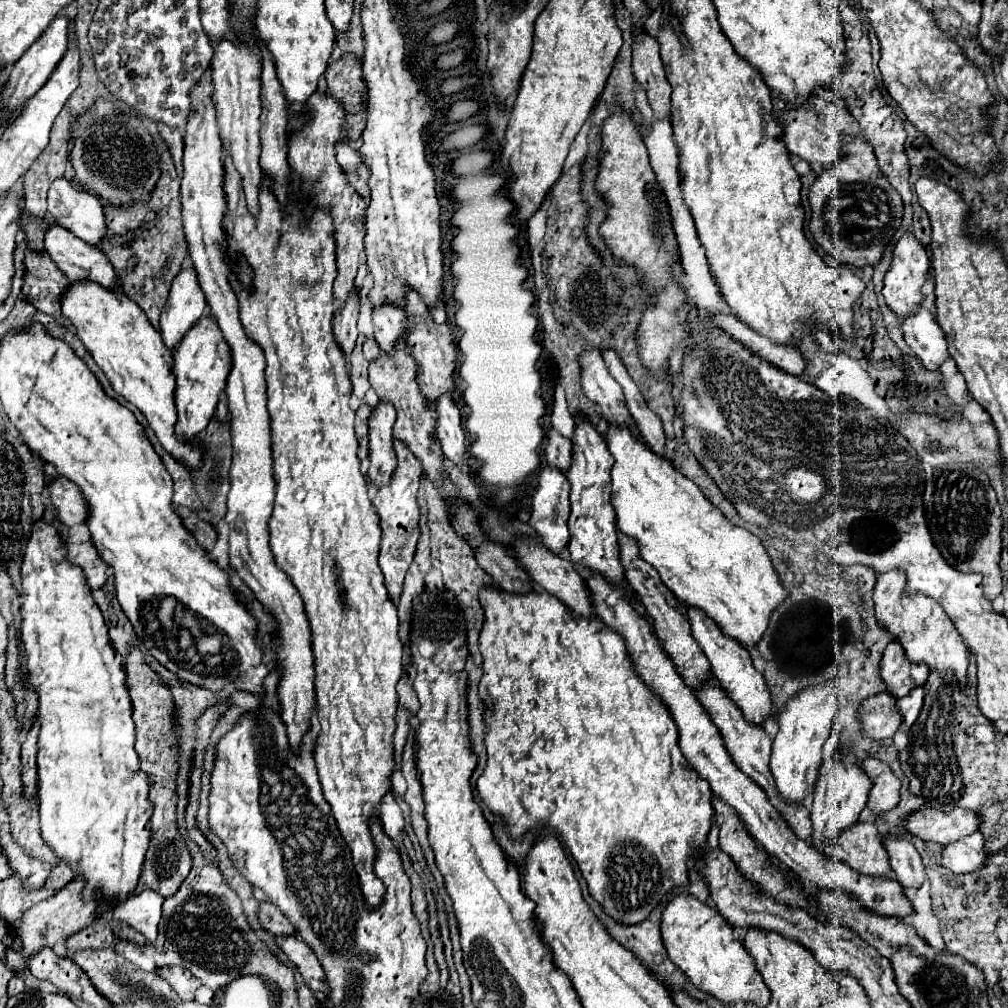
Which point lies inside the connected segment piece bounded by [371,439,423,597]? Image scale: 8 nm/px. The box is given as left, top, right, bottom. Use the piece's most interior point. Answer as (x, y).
(396, 504)

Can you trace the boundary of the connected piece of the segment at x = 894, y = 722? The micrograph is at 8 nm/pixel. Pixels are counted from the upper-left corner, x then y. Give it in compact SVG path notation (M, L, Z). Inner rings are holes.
M887 691L867 699L861 705L859 715L863 721L863 731L871 739L893 737L903 723L903 717L895 707L895 697Z

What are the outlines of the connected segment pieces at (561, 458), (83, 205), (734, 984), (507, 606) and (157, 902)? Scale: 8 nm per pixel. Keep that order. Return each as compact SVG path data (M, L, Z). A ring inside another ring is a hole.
M555 429L547 433L547 447L545 447L545 459L547 463L559 467L563 473L567 473L571 465L571 439L559 435Z
M57 179L49 189L49 213L67 231L97 247L107 231L103 207L97 197L73 189L69 179Z
M679 893L663 909L661 933L669 959L705 993L715 995L723 1003L753 1001L761 1007L765 1007L771 999L755 961L733 935L733 927L717 913L715 907L691 897L689 893Z
M481 587L481 605L485 611L485 623L479 637L479 649L483 655L483 677L479 683L479 693L487 707L487 767L483 775L477 779L477 791L485 805L505 821L507 831L511 837L519 839L531 825L533 827L547 827L559 835L565 843L573 859L577 861L583 877L587 879L591 895L603 905L605 913L611 915L615 921L633 925L643 919L657 907L659 899L673 887L685 885L689 881L687 859L699 853L707 843L707 833L713 821L713 807L711 807L711 789L709 783L699 777L699 773L687 763L679 749L679 731L671 713L663 703L659 703L659 695L651 693L651 687L639 679L633 669L627 645L623 637L607 627L599 617L583 619L583 615L575 615L567 605L555 599L549 593L507 593L493 587Z
M143 891L141 895L133 895L125 899L119 907L113 909L113 921L121 921L137 929L147 937L149 943L157 939L157 925L161 919L163 897L155 891Z

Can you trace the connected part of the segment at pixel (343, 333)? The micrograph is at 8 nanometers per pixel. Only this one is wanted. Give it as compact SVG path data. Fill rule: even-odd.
M357 289L347 297L347 303L343 307L339 307L333 315L333 331L335 331L335 339L341 345L345 357L351 355L353 347L355 347L355 339L357 339L357 317L359 317L359 295Z

